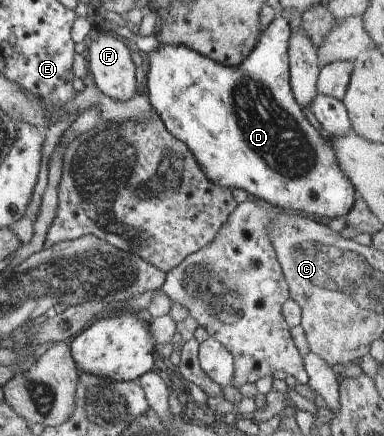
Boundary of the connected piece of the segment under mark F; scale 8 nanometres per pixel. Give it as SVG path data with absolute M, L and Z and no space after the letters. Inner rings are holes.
M100 27L94 30L88 38L87 66L89 73L93 75L94 84L114 100L130 100L137 94L137 78L140 76L139 69L136 69L131 60L130 43L125 36L103 30Z

